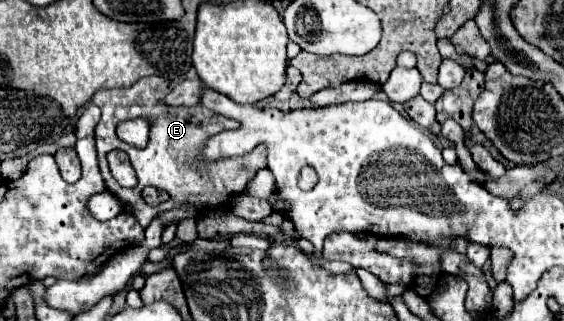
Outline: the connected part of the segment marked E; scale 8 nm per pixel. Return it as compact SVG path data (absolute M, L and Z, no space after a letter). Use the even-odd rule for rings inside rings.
M152 76L152 82L150 80L142 82L142 78L140 78L134 86L142 86L142 84L152 84L152 88L136 88L130 92L126 92L126 88L100 90L92 98L92 102L102 110L102 118L94 132L96 132L96 148L98 148L98 158L100 158L100 172L106 182L106 188L120 200L124 212L130 214L130 210L132 210L132 216L140 222L142 228L146 228L152 222L152 218L156 218L160 212L172 210L182 204L196 204L202 214L208 214L222 206L224 206L224 210L230 210L232 196L244 190L244 186L256 174L256 170L266 168L266 146L258 144L252 152L248 152L244 156L218 160L212 164L192 168L186 164L186 160L192 156L192 152L196 152L200 148L200 142L204 142L208 136L222 132L226 128L238 128L240 122L230 120L220 114L208 116L208 110L202 108L200 104L192 106L192 108L166 108L162 104L162 98L168 94L168 82L162 76ZM139 117L146 118L152 125L150 142L148 142L148 148L144 148L144 150L132 148L126 142L120 142L116 138L116 126L122 120ZM116 118L118 118L118 124L116 124ZM110 150L122 150L130 156L130 164L138 176L138 184L134 188L122 188L112 178L112 172L106 162L106 152L110 152ZM146 186L158 186L158 188L166 190L170 194L170 200L162 202L158 206L148 206L142 198L142 190Z

